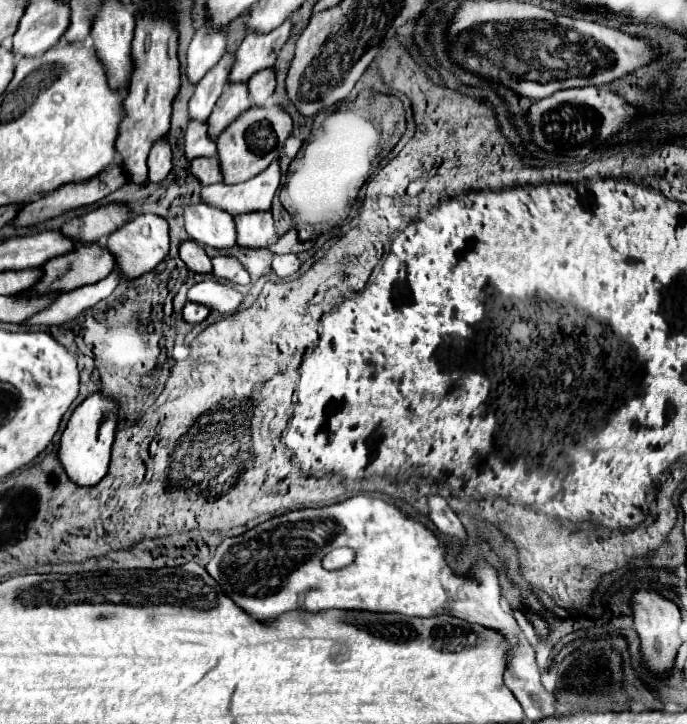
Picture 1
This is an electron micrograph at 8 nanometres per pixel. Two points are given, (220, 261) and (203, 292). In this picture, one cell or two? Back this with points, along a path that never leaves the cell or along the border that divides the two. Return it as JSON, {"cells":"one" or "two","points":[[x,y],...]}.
{"cells":"two","points":[[216,279],[222,280],[226,283],[232,283],[232,285],[236,286]]}

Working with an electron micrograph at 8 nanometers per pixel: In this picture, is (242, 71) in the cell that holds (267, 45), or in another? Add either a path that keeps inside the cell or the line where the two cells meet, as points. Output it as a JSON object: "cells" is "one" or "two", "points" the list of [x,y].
{"cells":"one","points":[[256,60]]}

